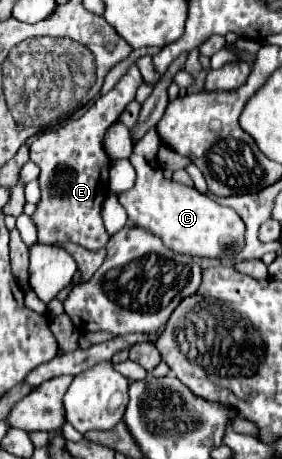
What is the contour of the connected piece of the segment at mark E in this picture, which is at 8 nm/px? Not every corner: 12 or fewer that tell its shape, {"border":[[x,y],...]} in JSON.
{"border":[[137,66],[79,120],[31,142],[39,242],[99,250],[105,132],[135,100]]}

